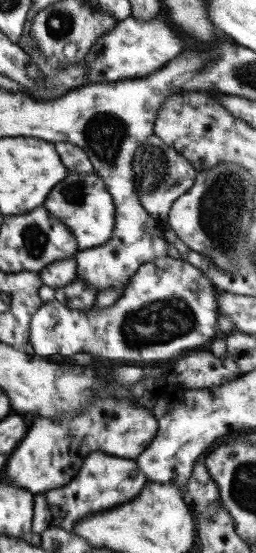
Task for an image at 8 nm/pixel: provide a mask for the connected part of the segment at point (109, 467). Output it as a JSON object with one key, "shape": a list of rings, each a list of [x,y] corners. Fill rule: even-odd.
{"shape":[[[101,451],[89,452],[83,459],[75,477],[61,487],[43,493],[51,513],[50,525],[72,531],[71,525],[85,517],[87,513],[103,511],[115,505],[128,502],[135,498],[138,491],[147,483],[144,475],[138,471],[134,460],[118,458]]]}

